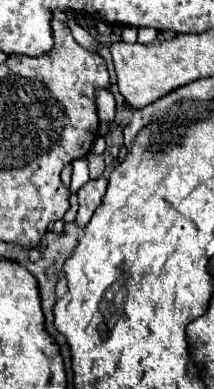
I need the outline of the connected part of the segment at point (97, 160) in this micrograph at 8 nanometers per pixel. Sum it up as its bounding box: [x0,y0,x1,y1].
[89,153,103,179]

